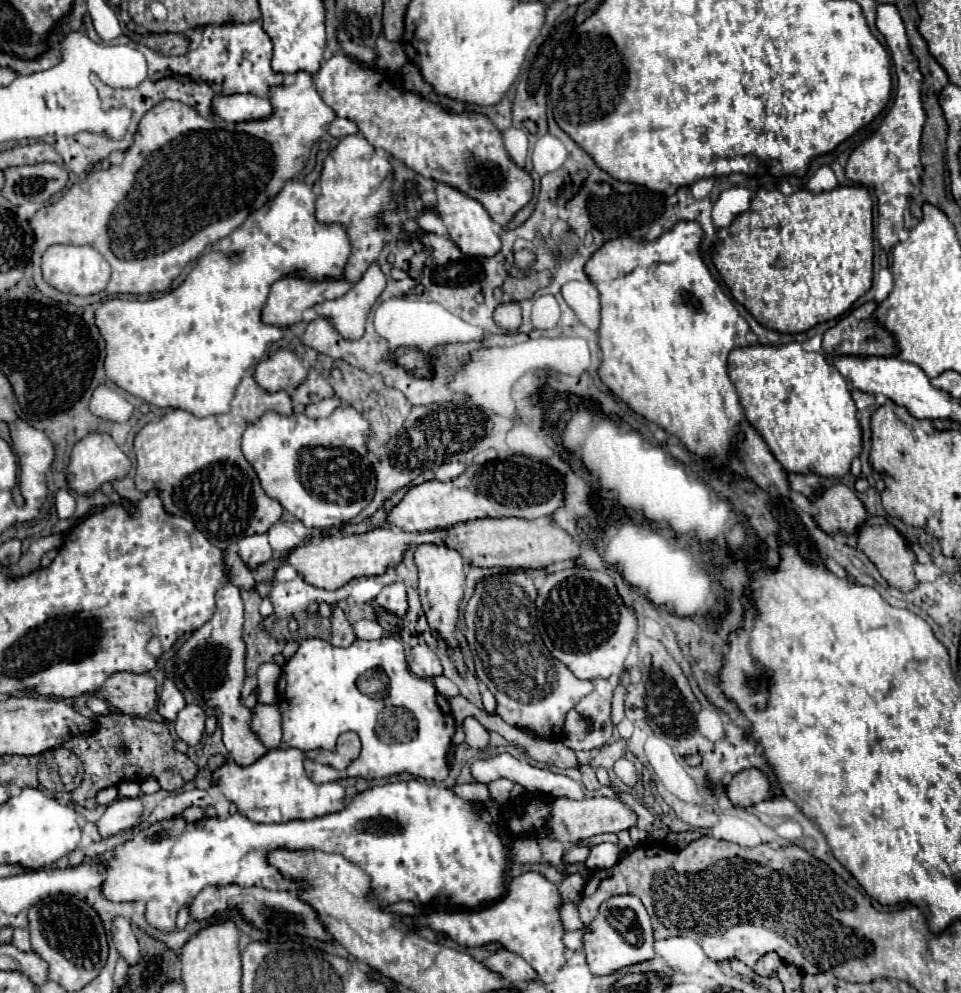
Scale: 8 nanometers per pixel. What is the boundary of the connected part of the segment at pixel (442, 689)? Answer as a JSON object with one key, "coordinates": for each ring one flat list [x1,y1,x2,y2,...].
{"coordinates":[[443,674,441,676,435,676,433,682,435,682,435,688,439,690,439,694,443,694,445,698,451,698,451,696,457,696,459,694,457,684,453,680,449,680,447,676,443,676]]}

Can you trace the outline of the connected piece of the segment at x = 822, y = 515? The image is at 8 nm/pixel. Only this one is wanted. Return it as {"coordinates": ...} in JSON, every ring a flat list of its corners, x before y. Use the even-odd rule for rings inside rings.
{"coordinates":[[845,484,823,488,823,494,813,498,813,506,817,510,813,520,827,534,855,534,857,526,867,518,863,504]]}

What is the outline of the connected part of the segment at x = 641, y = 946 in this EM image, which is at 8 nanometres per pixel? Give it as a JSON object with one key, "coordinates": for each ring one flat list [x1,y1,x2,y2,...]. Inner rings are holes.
{"coordinates":[[613,896,601,904,597,918,591,922,591,932,585,934,585,956,591,972,597,976,611,974,655,956,651,918,637,896]]}

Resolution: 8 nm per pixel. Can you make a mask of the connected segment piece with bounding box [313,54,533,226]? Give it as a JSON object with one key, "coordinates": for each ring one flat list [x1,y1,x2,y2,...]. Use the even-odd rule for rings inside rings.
{"coordinates":[[347,54,329,58,313,76,313,82,323,102,327,102,339,118,355,122,377,150,401,160,425,178,455,186,479,200,497,224,507,226,531,200,531,176,511,162,501,132,489,118,481,114,451,114,413,92,403,92,399,86,393,86,393,76,365,68]]}

